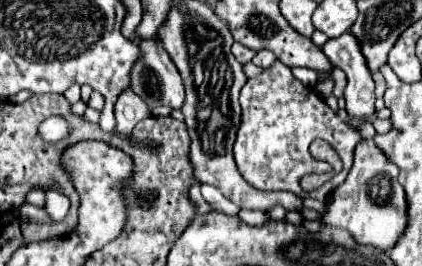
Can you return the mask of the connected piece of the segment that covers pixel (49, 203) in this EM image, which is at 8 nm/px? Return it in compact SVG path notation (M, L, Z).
M46 190L44 210L54 222L62 222L64 216L68 214L68 208L70 208L70 200L64 194L60 194L56 190Z

